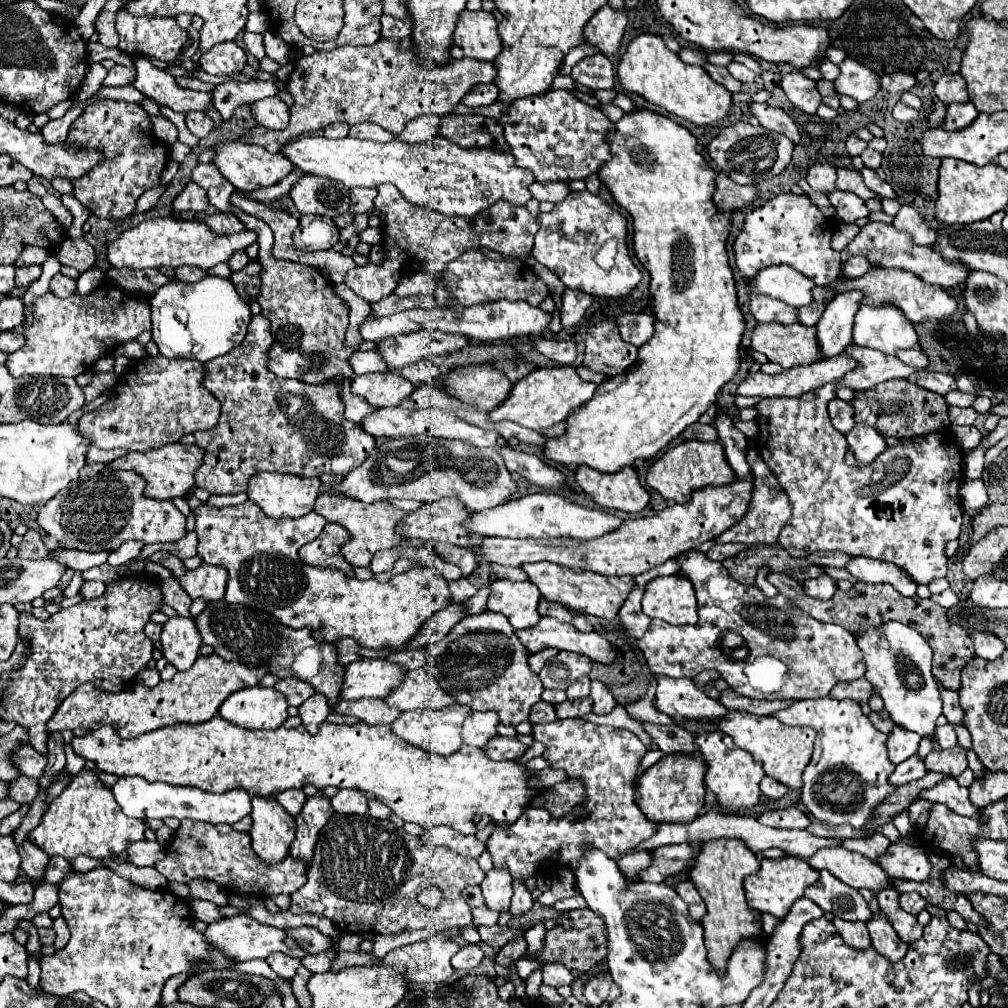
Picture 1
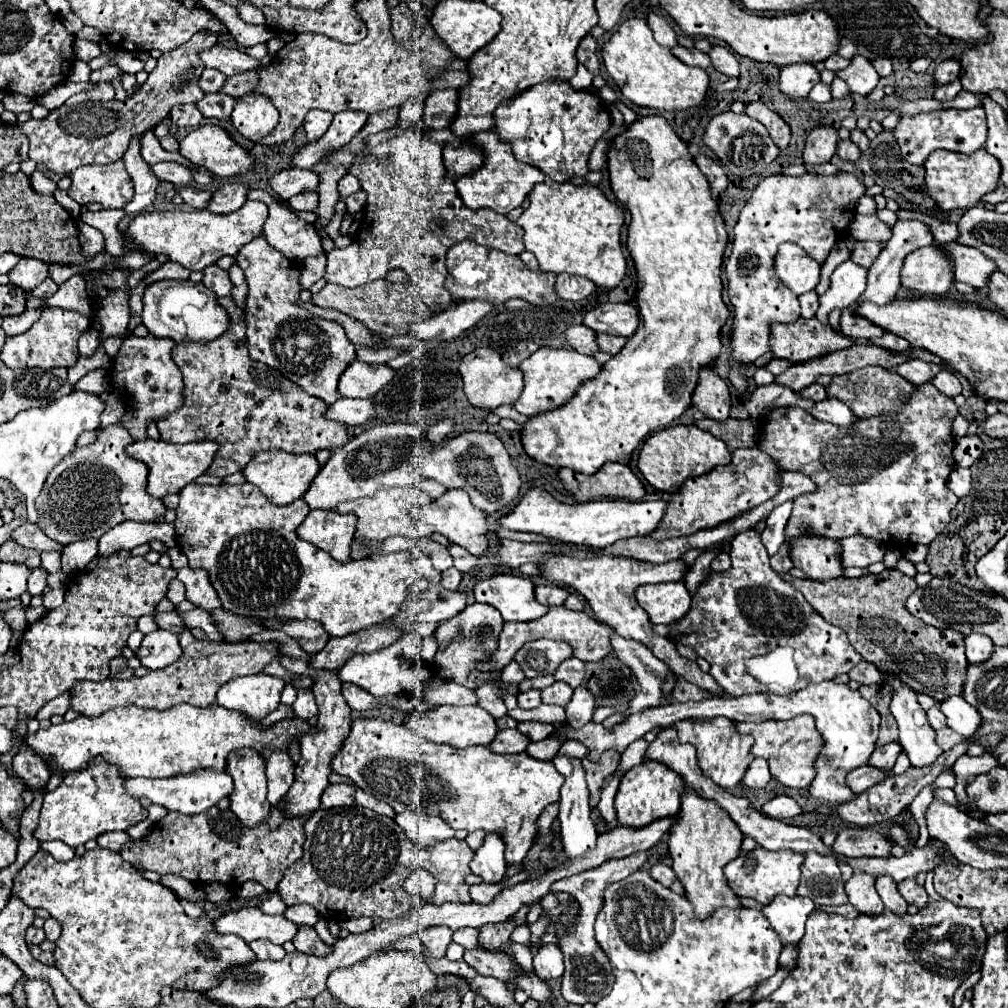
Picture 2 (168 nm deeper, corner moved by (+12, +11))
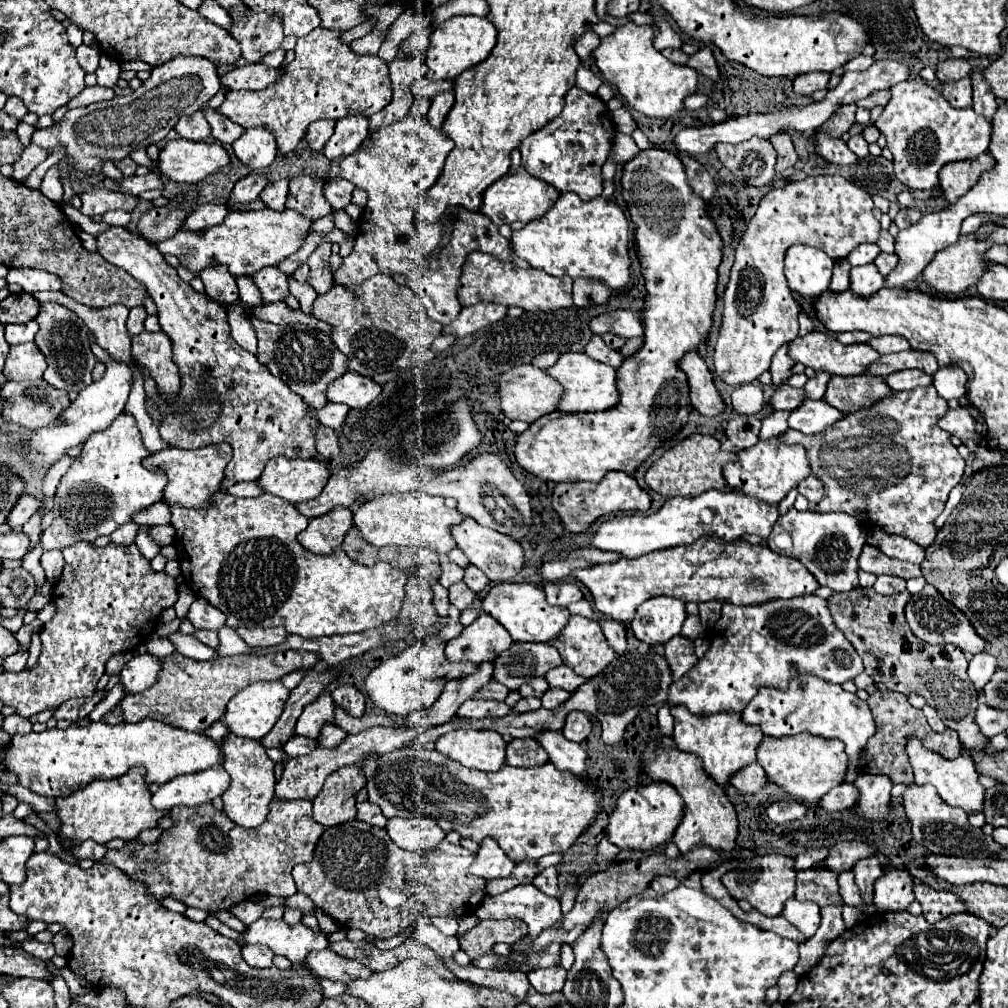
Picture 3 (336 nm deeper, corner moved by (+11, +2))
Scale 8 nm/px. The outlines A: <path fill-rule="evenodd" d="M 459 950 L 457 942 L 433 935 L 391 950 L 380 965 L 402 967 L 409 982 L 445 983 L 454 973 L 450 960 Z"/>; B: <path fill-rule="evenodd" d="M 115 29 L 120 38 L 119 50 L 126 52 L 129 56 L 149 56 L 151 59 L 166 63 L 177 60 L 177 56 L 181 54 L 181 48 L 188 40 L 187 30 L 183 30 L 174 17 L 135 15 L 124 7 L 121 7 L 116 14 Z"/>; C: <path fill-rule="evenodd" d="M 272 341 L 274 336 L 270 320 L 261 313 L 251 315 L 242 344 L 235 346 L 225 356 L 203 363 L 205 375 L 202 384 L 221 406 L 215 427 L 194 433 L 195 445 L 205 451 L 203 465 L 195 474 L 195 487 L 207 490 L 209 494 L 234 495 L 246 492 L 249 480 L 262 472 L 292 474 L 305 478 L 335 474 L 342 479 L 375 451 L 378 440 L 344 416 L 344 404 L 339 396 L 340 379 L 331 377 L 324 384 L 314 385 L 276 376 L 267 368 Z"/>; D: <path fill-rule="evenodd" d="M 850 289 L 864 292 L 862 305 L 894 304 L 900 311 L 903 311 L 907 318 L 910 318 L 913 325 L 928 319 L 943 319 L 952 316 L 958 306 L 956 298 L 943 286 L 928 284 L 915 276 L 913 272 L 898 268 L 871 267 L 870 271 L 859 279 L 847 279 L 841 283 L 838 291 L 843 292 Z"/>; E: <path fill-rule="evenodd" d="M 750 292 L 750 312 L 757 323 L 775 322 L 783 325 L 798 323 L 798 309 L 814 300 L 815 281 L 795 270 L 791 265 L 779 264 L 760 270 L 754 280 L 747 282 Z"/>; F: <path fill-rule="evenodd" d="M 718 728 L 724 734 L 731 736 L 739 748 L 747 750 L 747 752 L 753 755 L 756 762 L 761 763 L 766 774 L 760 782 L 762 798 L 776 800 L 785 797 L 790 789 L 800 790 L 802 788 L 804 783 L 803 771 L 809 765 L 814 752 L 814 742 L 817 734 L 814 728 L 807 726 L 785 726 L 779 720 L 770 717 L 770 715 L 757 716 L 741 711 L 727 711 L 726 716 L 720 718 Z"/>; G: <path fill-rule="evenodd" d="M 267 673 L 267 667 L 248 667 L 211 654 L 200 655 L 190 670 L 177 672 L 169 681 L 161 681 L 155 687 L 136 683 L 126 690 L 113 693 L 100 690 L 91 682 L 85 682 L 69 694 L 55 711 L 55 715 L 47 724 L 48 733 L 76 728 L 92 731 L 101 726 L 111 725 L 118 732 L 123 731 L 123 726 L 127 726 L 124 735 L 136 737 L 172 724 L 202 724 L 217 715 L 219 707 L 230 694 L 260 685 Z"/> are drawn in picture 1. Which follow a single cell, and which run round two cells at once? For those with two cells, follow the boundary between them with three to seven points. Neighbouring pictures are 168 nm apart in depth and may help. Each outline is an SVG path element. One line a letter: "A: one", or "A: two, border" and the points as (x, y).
A: one
B: one
C: one
D: one
E: two, border (750, 292), (768, 294), (797, 309)
F: two, border (766, 775), (778, 781), (790, 788)
G: one

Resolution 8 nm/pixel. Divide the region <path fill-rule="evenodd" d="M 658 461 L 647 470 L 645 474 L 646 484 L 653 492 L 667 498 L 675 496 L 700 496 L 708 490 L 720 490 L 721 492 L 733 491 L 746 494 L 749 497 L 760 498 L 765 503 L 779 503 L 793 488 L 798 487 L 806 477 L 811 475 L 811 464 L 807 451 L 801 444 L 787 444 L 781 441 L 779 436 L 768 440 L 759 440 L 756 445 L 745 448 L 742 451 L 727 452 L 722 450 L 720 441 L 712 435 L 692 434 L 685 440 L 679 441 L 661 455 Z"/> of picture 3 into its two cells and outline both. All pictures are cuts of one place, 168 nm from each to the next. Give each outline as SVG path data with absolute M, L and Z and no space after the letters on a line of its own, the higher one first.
M692 434L676 443L661 456L647 470L645 479L653 492L657 492L666 499L675 496L700 496L708 490L733 491L724 479L723 467L738 459L737 452L722 450L720 441L712 435Z
M779 436L767 442L759 440L756 445L737 451L737 456L737 460L723 467L724 479L733 492L760 498L765 503L779 503L811 475L811 464L805 448L801 444L787 444Z

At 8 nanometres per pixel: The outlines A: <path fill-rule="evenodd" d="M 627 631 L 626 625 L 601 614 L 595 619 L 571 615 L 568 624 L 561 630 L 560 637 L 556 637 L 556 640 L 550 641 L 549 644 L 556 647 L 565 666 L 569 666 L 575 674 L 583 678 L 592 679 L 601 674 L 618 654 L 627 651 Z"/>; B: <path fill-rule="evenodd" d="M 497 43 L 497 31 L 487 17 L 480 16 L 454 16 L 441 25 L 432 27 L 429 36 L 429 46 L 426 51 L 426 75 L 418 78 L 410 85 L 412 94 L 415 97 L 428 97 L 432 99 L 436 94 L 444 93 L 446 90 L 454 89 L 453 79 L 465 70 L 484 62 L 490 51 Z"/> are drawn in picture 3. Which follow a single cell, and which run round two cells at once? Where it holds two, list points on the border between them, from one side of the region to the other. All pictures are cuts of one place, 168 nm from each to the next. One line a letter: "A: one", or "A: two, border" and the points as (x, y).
A: two, border (596, 618), (605, 640), (618, 653)
B: two, border (426, 75), (432, 80), (452, 79)

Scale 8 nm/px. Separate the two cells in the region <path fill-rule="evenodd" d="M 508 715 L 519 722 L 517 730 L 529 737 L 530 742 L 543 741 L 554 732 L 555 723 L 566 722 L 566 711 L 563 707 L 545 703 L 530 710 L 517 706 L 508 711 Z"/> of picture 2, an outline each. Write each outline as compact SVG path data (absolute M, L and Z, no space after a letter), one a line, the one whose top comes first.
M545 703L530 710L523 710L517 706L516 709L508 711L508 715L512 716L513 719L518 722L546 722L546 724L551 724L553 726L555 726L555 723L566 722L566 711L563 707Z
M519 722L516 728L520 731L520 733L529 737L530 742L543 741L543 739L546 739L546 737L554 732L554 726L546 724L546 722Z

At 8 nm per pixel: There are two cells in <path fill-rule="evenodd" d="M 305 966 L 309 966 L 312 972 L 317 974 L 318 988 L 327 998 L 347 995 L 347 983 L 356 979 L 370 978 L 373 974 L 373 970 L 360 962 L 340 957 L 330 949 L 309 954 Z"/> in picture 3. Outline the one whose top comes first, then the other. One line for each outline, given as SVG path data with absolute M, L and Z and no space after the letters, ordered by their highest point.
M330 949L314 951L305 961L318 978L332 979L334 982L347 984L356 979L367 979L373 974L373 970L366 968L360 962L345 959L335 954Z
M318 978L318 988L321 989L324 996L332 998L337 995L347 995L347 984L334 982L332 979Z

